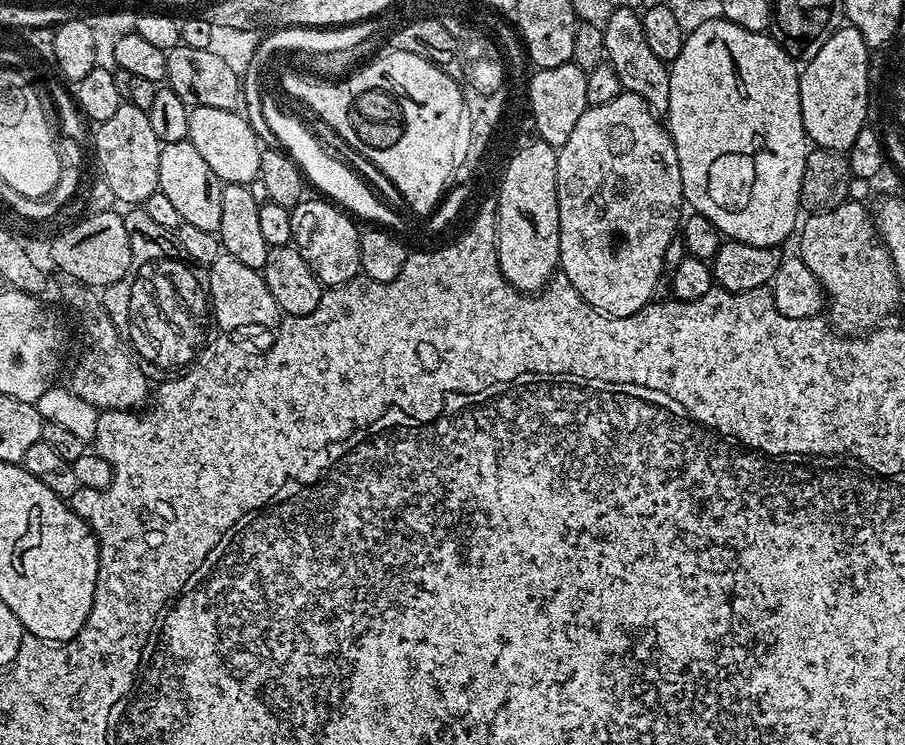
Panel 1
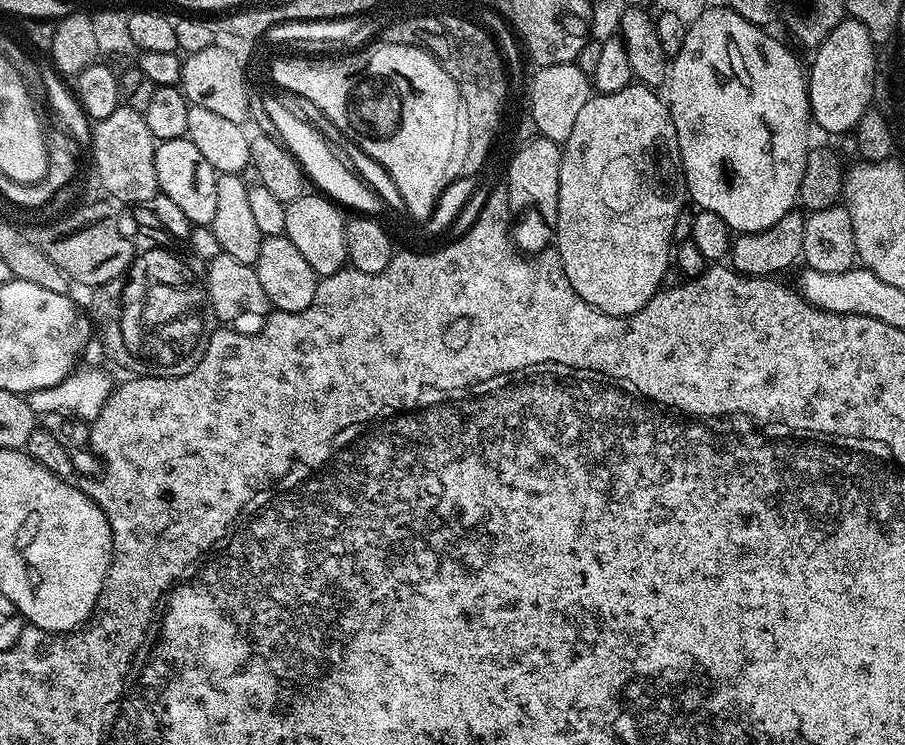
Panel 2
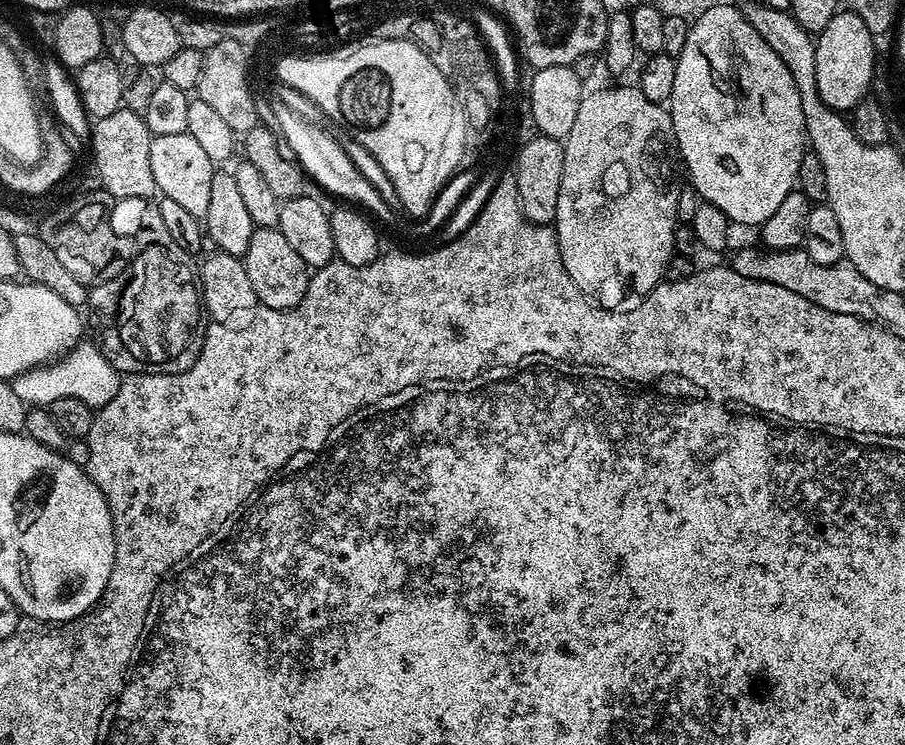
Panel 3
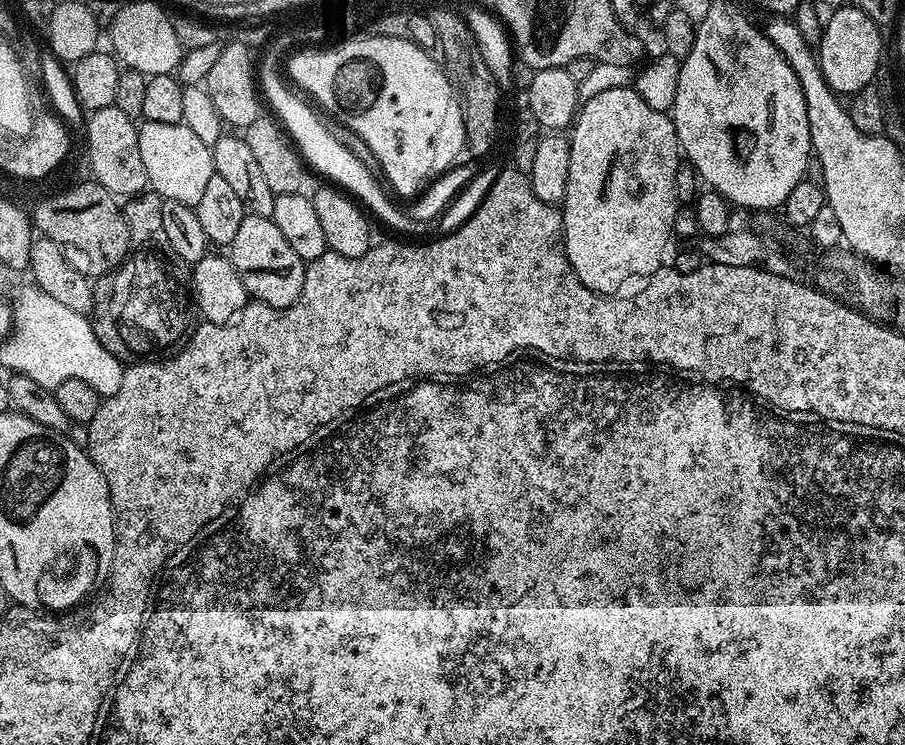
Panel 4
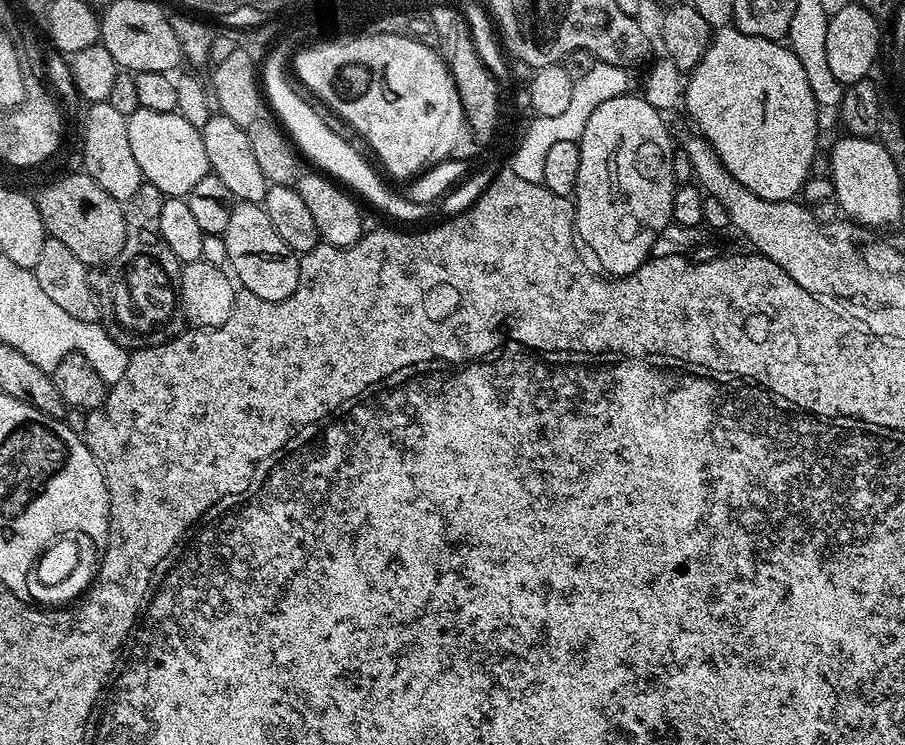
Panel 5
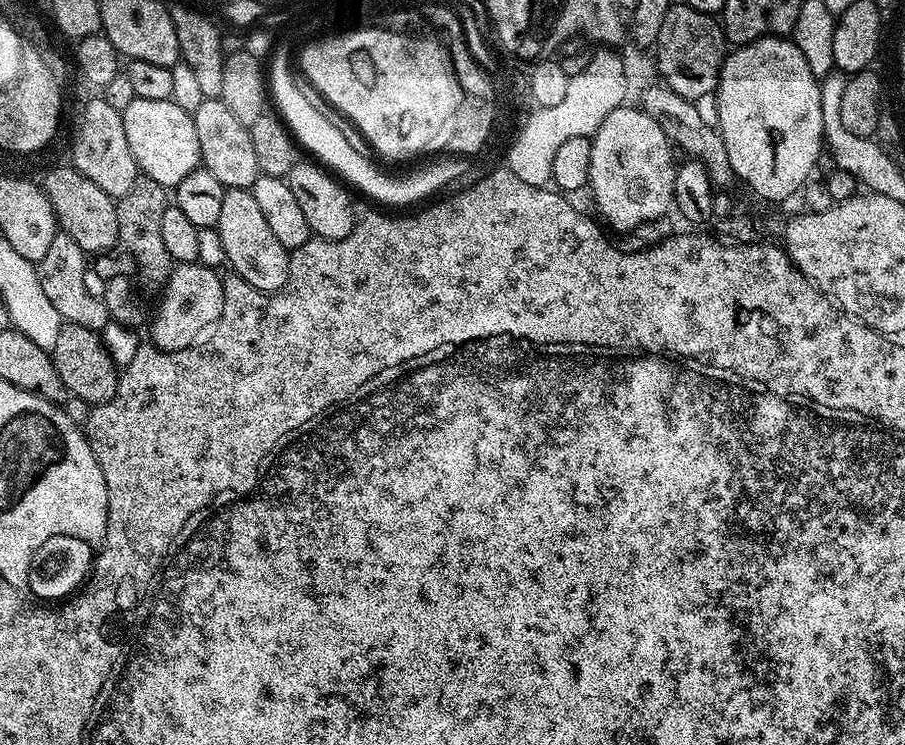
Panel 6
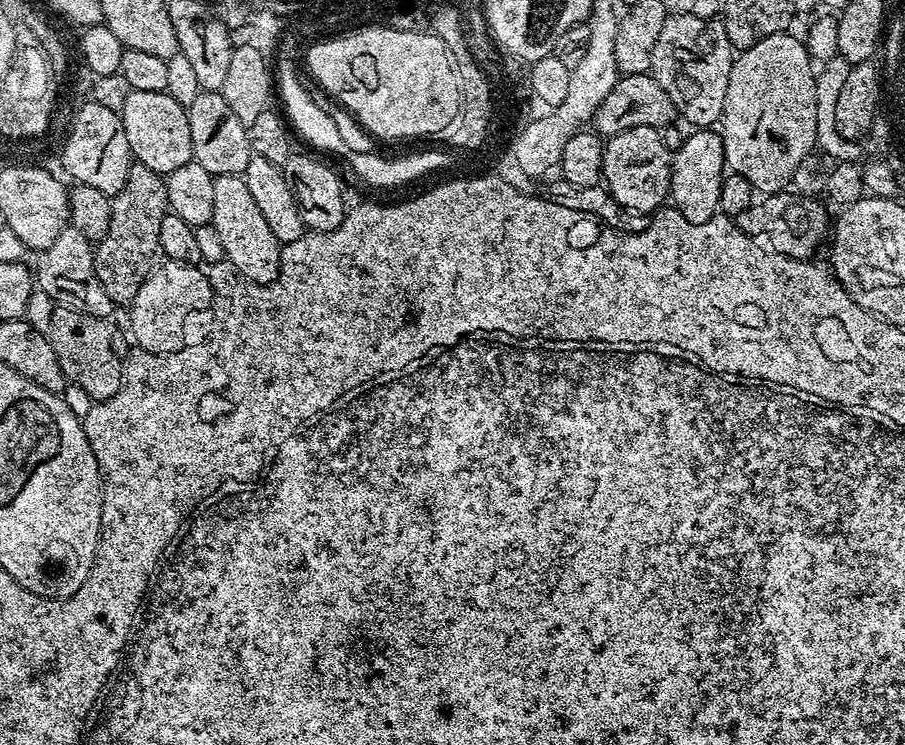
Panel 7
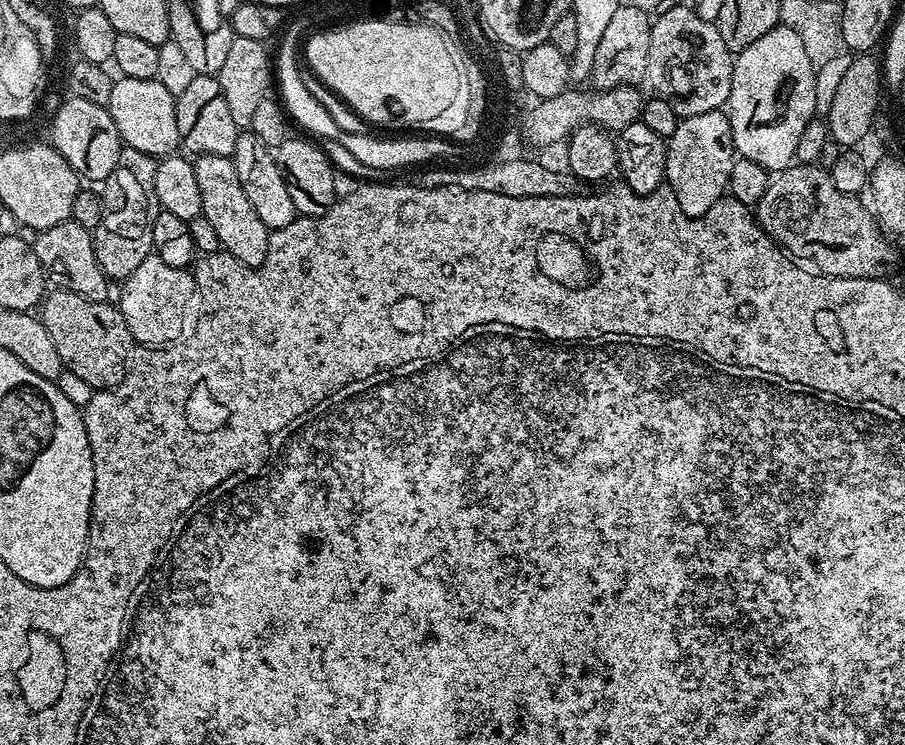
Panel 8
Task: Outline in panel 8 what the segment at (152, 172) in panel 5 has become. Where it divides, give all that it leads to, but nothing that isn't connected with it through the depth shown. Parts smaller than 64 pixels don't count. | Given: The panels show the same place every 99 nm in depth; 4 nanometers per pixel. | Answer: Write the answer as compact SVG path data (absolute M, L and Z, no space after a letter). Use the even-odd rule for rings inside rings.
M120 76L110 90L110 102L106 105L114 126L118 126L121 141L134 150L163 158L177 151L180 135L176 125L176 97L162 86L162 82L146 78Z

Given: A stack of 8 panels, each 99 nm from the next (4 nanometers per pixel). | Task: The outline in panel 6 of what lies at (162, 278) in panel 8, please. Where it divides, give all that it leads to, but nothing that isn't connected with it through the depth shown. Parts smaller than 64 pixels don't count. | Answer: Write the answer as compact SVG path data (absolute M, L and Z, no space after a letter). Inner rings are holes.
M204 262L176 264L159 293L158 303L150 316L151 343L163 352L177 352L192 347L199 339L198 334L204 331L207 333L208 326L219 321L223 305L224 281L221 273L207 268Z

